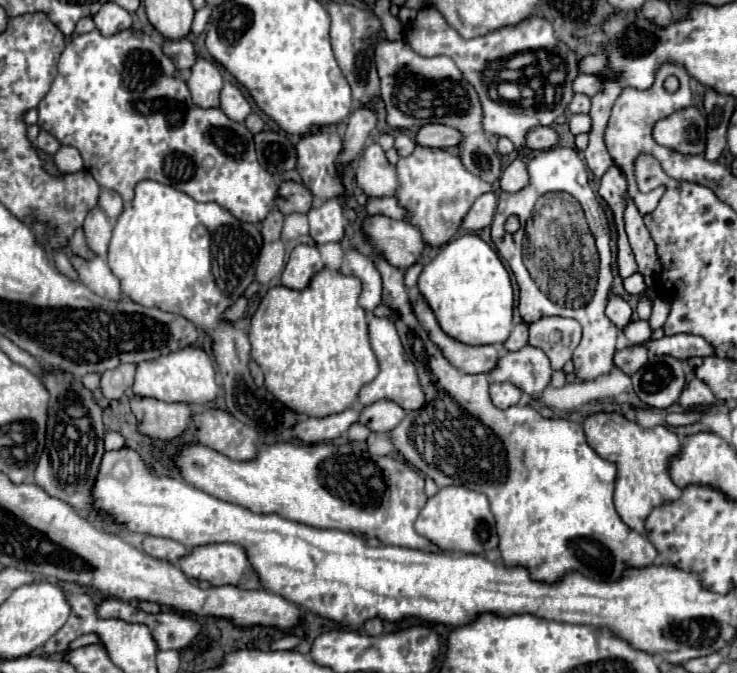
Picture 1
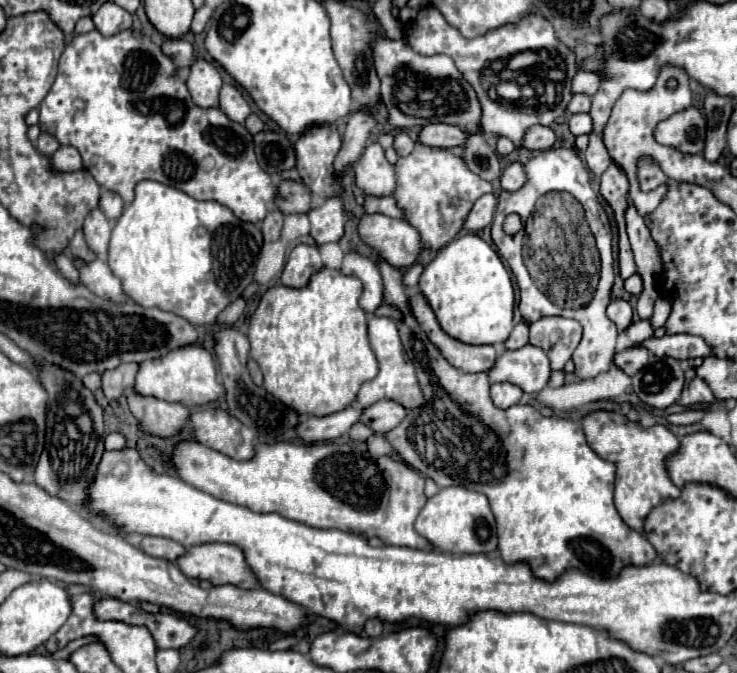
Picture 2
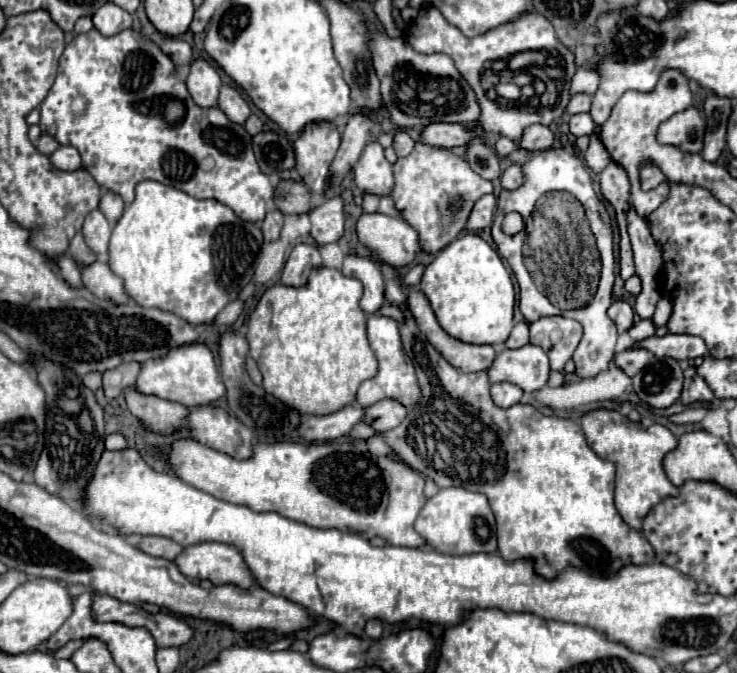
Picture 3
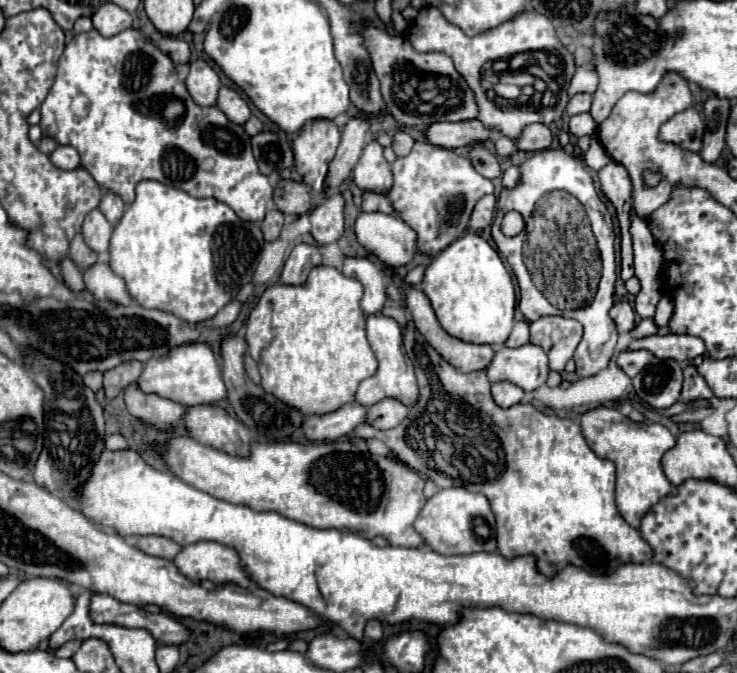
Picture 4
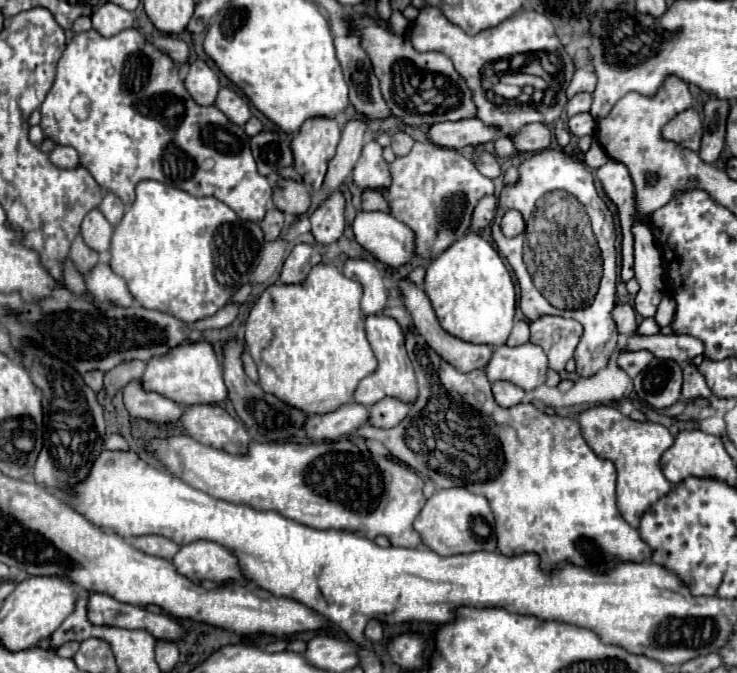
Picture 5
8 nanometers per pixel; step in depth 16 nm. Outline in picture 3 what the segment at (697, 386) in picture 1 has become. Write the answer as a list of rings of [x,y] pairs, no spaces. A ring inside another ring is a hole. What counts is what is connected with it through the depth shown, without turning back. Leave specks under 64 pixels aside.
[[[688,366],[684,370],[684,390],[682,390],[682,398],[680,402],[684,406],[690,406],[690,404],[696,404],[696,402],[712,402],[714,400],[714,394],[712,390],[708,388],[708,384],[696,374],[696,368],[694,366]]]

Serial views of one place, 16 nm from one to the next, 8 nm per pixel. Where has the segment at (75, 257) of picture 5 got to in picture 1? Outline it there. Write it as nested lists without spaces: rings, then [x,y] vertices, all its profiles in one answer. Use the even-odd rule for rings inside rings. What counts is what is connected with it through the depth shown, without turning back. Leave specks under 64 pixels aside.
[[[76,228],[74,236],[68,242],[68,248],[72,248],[72,252],[76,252],[78,256],[88,256],[88,258],[94,256],[92,250],[88,248],[88,244],[86,244],[86,236],[84,236],[84,230],[82,228]]]

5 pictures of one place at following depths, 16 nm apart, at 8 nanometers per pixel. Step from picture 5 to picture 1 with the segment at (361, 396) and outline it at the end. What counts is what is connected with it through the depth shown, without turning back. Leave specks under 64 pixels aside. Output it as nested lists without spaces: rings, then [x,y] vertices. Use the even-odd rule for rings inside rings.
[[[372,318],[370,326],[368,326],[368,332],[370,332],[372,350],[374,350],[378,362],[380,362],[380,374],[360,390],[358,402],[362,406],[368,406],[368,404],[378,402],[378,400],[390,400],[390,402],[396,402],[400,408],[404,408],[408,412],[410,410],[420,410],[426,404],[426,398],[424,398],[422,386],[418,382],[416,368],[408,360],[408,356],[406,356],[406,352],[402,348],[402,342],[398,338],[394,322],[390,318]]]

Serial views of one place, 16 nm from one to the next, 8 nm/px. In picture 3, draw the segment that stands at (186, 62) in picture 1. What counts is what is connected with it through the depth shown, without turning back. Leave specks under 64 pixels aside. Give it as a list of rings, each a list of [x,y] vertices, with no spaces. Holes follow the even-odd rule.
[[[164,38],[160,48],[166,56],[172,58],[176,66],[190,66],[192,64],[192,46],[182,38]]]

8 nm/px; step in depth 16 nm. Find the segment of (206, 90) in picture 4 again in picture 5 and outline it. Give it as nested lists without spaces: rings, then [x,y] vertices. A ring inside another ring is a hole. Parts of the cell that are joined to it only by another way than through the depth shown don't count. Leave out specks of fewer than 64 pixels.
[[[194,60],[186,76],[186,90],[196,100],[196,104],[212,106],[220,90],[220,80],[204,60]]]

